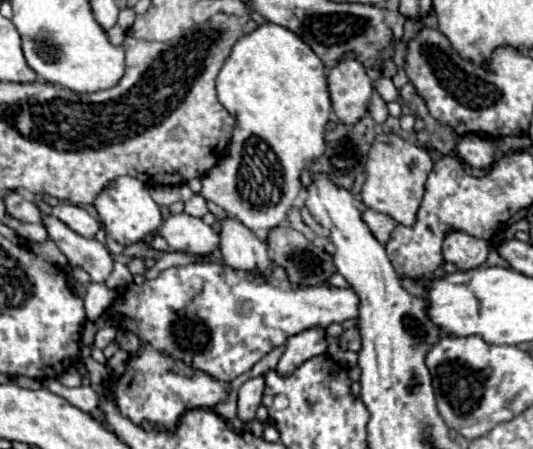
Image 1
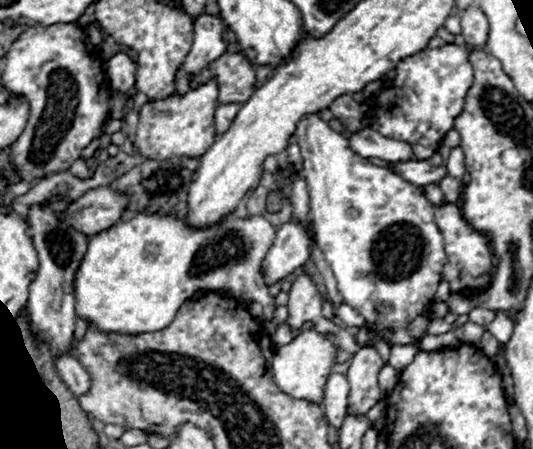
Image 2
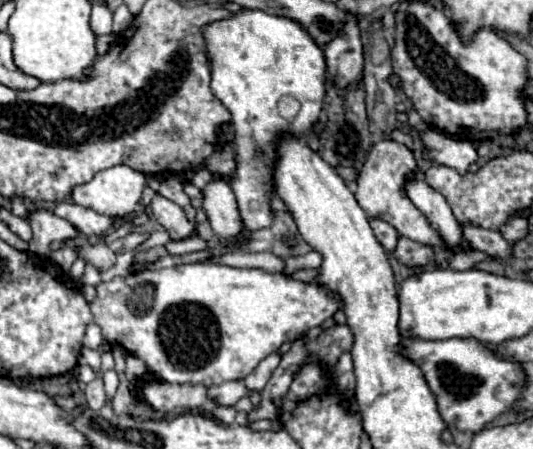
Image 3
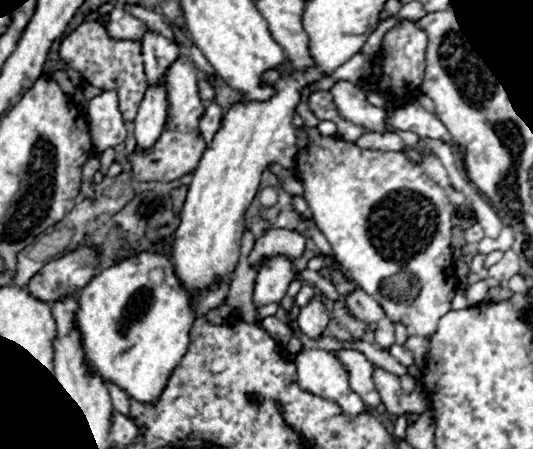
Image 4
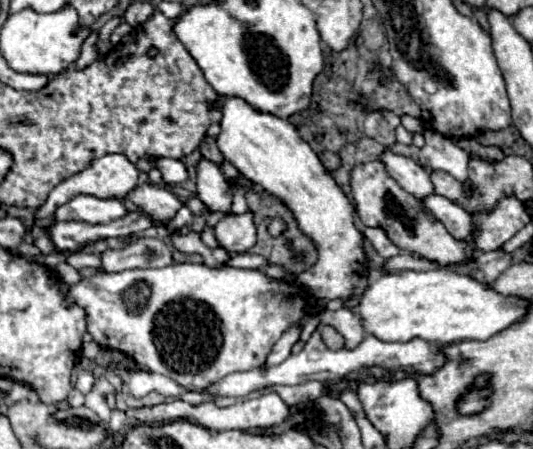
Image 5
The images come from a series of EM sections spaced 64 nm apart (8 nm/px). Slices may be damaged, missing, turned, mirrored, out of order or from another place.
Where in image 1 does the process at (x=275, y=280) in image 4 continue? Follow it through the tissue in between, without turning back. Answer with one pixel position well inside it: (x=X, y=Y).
(x=243, y=249)

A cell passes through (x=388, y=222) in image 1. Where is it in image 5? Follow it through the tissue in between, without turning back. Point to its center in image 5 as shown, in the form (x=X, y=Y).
(x=384, y=247)

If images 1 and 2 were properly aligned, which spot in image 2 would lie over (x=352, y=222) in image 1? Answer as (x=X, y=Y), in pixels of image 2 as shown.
(x=230, y=147)

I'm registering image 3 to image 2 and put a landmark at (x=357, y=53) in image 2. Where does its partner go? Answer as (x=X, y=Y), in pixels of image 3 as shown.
(x=388, y=376)

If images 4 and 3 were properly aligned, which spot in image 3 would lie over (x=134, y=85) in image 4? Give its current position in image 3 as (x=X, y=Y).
(x=457, y=196)

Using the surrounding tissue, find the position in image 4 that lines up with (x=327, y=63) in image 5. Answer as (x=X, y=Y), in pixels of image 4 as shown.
(x=99, y=268)

